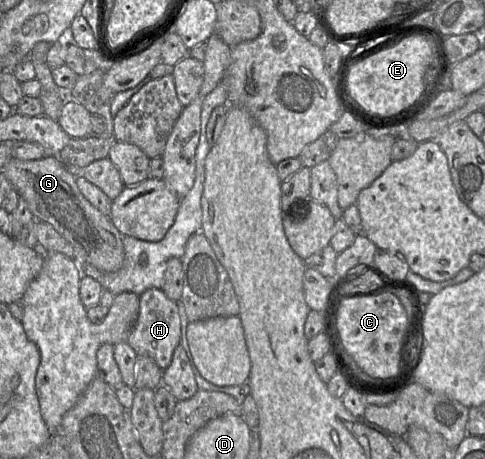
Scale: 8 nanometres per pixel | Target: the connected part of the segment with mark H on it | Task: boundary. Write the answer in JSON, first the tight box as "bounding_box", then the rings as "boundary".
{"bounding_box":[127,288,181,370],"boundary":[[[159,288],[147,289],[139,298],[138,318],[127,343],[134,349],[137,356],[146,355],[150,357],[158,367],[164,370],[170,365],[173,352],[180,345],[181,324],[177,303],[169,299]]]}

